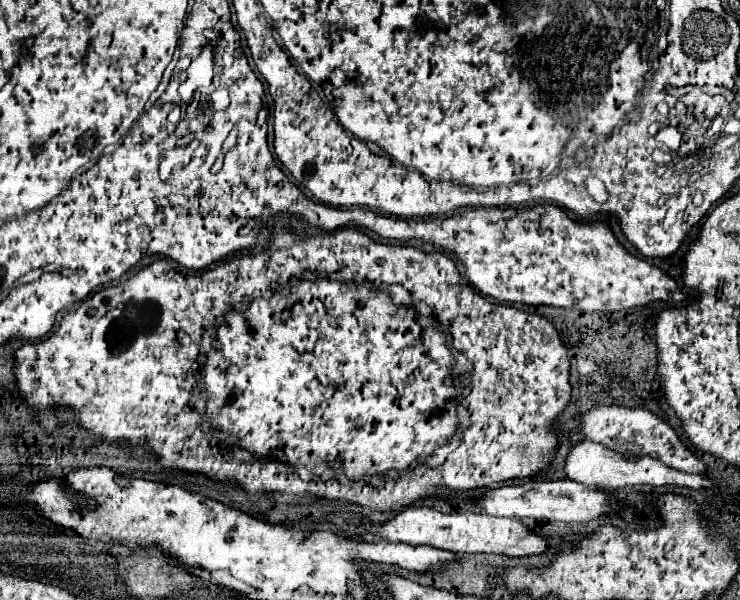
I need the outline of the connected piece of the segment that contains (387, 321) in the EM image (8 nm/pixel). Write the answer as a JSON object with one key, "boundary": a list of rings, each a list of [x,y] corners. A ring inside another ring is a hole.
{"boundary":[[[302,279],[300,283],[296,283],[296,287],[282,289],[268,299],[264,297],[254,299],[248,311],[244,313],[232,311],[226,319],[228,321],[218,327],[218,339],[214,343],[214,349],[204,357],[204,367],[200,371],[202,383],[198,381],[198,389],[206,389],[208,393],[206,413],[210,415],[210,425],[220,427],[222,431],[234,433],[238,437],[238,445],[246,447],[256,457],[276,455],[282,461],[288,461],[292,465],[306,465],[316,475],[322,475],[328,467],[334,467],[336,471],[342,469],[350,481],[364,481],[370,475],[384,477],[390,469],[402,471],[410,467],[410,463],[416,457],[424,459],[432,455],[434,447],[438,443],[448,441],[448,437],[456,431],[456,401],[454,401],[454,413],[452,413],[452,399],[456,399],[456,385],[448,373],[450,365],[454,363],[454,355],[444,345],[444,337],[430,315],[418,317],[412,307],[394,305],[386,293],[380,293],[380,291],[370,293],[368,287],[356,287],[354,283],[344,283],[344,281]],[[212,405],[224,407],[224,411],[220,413],[220,421],[210,413]]]}

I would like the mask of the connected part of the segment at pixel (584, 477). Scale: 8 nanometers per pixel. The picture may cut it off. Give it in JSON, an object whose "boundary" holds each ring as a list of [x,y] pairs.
{"boundary":[[[578,441],[568,449],[568,455],[564,461],[564,473],[570,481],[584,483],[586,487],[608,487],[608,489],[620,489],[620,487],[632,487],[632,485],[652,485],[652,487],[684,485],[690,489],[712,487],[710,479],[706,479],[702,475],[690,475],[690,473],[676,471],[676,469],[666,467],[660,461],[650,459],[650,457],[622,455],[622,453],[606,449],[604,445],[594,443],[594,441]]]}

